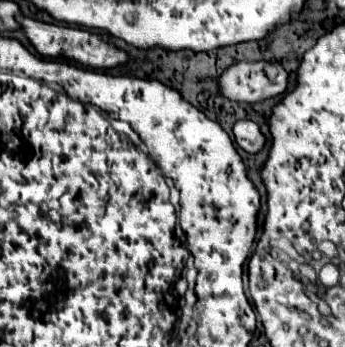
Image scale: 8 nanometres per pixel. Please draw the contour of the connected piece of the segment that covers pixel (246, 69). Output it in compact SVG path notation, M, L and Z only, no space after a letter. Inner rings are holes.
M235 63L217 77L217 87L229 101L257 103L285 93L287 73L281 63Z

